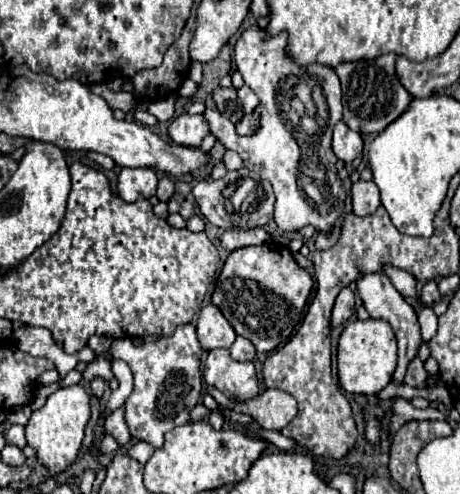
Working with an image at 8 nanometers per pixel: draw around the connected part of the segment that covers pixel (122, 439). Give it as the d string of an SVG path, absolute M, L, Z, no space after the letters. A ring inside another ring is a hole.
M117 408L107 420L105 420L105 432L111 434L119 446L127 446L131 444L131 434L127 430L127 424L123 420L123 408Z

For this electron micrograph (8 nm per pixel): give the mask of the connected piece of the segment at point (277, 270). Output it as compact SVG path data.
M267 240L265 244L245 246L229 254L211 300L239 336L251 340L257 352L269 354L289 342L301 320L311 288L311 274L297 266L289 248L275 240Z

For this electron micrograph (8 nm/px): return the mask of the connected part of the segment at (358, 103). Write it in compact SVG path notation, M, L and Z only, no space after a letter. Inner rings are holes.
M385 54L375 60L343 62L335 68L343 88L343 122L351 130L359 134L381 132L385 126L397 120L401 112L407 110L411 94L401 86L395 74L395 58L395 54Z

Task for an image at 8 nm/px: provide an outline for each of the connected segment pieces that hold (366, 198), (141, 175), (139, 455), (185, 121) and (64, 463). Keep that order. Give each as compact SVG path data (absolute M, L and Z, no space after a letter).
M363 180L355 182L351 188L351 196L353 196L353 212L357 216L373 214L381 204L379 188L375 186L375 182L363 182Z
M123 168L117 178L117 192L125 202L151 198L157 190L157 174L153 168Z
M135 442L133 446L129 446L129 456L135 458L137 462L141 462L141 464L145 464L151 458L153 452L155 450L147 442Z
M181 114L171 120L169 124L169 138L175 144L183 146L199 146L201 140L209 134L209 126L205 116L191 116L191 114Z
M81 386L59 388L57 392L53 392L47 398L45 406L31 414L25 426L27 444L35 450L37 462L43 464L51 474L65 472L79 456L87 420L89 420L89 394Z

